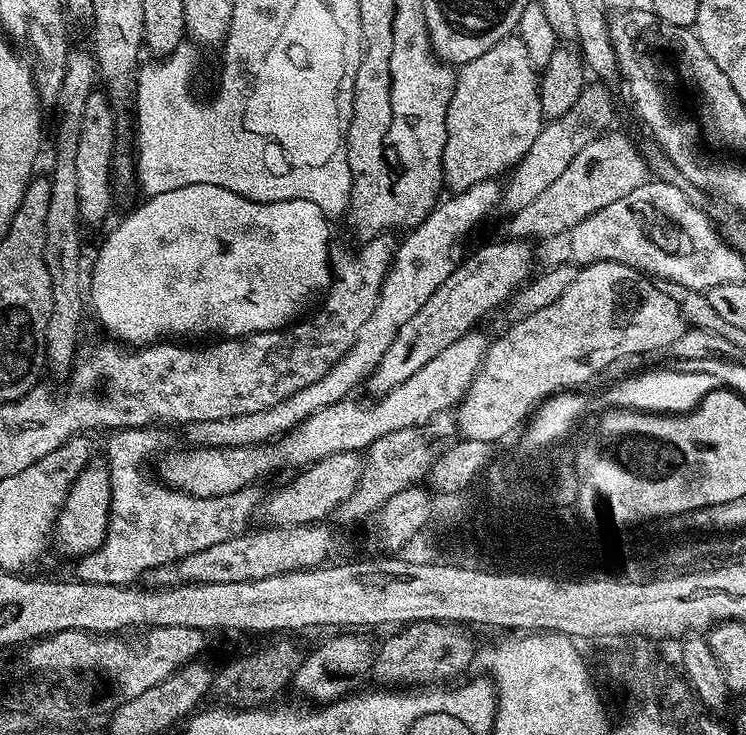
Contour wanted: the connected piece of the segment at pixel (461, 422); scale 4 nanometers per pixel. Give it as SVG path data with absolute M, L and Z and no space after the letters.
M603 260L597 264L585 264L580 268L578 278L574 278L573 284L566 289L566 294L562 294L562 298L558 298L558 302L554 302L551 306L546 306L542 310L538 310L538 314L530 314L530 318L518 320L507 325L509 328L501 334L500 337L493 339L489 343L487 352L484 355L484 360L480 364L480 368L476 372L476 376L472 380L468 392L460 401L456 412L456 424L460 427L459 435L466 440L487 440L489 442L497 442L503 436L508 436L512 431L519 429L533 415L536 409L548 399L549 396L556 392L561 392L564 389L579 389L584 386L587 380L592 380L599 374L603 368L611 366L615 360L620 360L623 356L640 356L643 352L656 352L659 348L664 350L671 349L672 344L676 339L685 332L686 323L684 316L680 312L679 307L674 300L668 298L666 294L659 289L656 282L653 282L645 273L639 272L636 268L631 268L625 264L619 264L613 260Z

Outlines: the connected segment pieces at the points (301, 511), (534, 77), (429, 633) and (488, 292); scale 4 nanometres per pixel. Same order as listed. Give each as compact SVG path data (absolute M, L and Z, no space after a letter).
M340 452L332 453L323 459L320 459L311 465L303 467L290 482L282 485L280 488L272 491L265 499L261 499L257 507L257 517L261 518L260 522L266 526L275 527L291 527L293 524L312 524L319 523L330 512L334 511L339 505L345 505L352 494L355 495L361 480L364 475L365 461L363 457L357 452Z
M518 34L502 38L502 42L494 42L486 54L459 65L454 94L446 114L446 146L440 163L444 184L457 193L483 180L499 177L499 172L512 170L533 145L545 123L540 101L540 78L538 70L530 62L530 54L526 52L526 42L522 42Z
M414 621L397 629L380 647L372 660L371 679L382 686L417 688L452 682L464 670L469 671L478 651L471 632L462 622Z
M519 238L503 239L497 244L484 244L469 256L467 253L450 278L446 278L430 298L426 298L422 310L418 310L418 314L414 314L414 318L394 334L394 342L390 342L390 348L382 354L382 360L366 381L366 388L372 391L369 393L373 397L382 397L394 390L430 359L438 357L463 335L473 331L487 312L494 311L499 304L501 307L533 275L532 263L535 265L538 260L533 245Z

